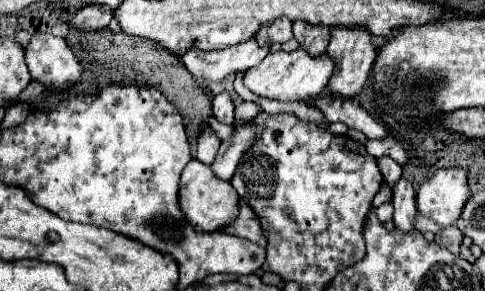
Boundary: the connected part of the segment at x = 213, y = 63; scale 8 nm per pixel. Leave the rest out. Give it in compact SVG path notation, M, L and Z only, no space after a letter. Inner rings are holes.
M251 38L223 50L203 52L199 48L191 48L191 52L183 56L183 64L193 78L201 78L205 84L221 84L225 78L257 66L267 54L269 46L259 48L257 40Z

